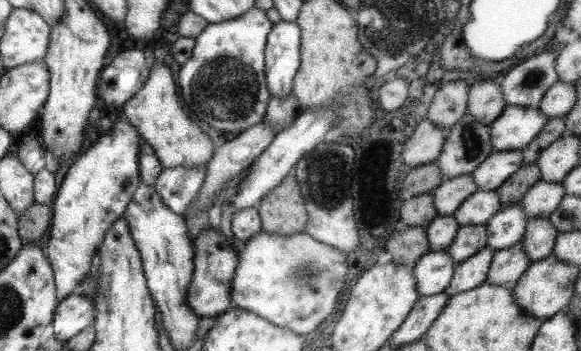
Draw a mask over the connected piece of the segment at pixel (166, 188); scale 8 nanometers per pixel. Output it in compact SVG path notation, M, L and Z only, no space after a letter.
M205 165L162 168L152 187L169 211L183 216L203 184L205 170Z

